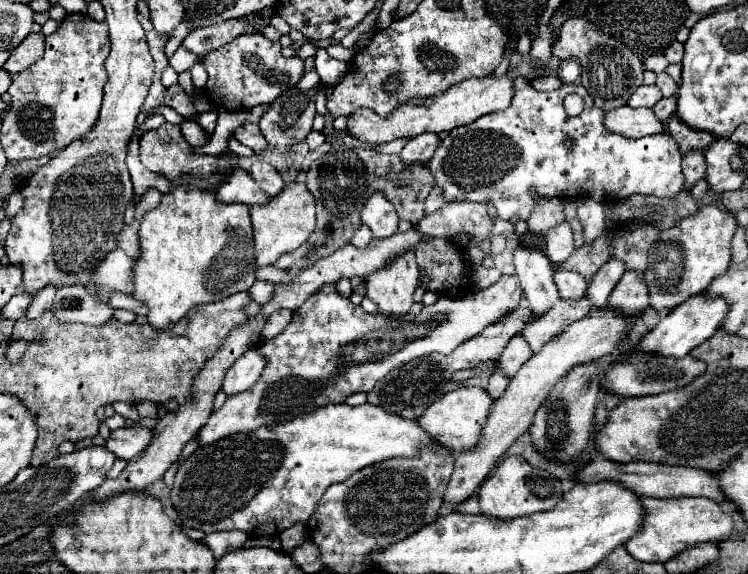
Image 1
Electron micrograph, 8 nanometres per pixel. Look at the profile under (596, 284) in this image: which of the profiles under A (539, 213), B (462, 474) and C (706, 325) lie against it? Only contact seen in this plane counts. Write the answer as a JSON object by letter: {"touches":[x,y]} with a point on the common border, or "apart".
{"A":"apart","B":{"touches":[599,307]},"C":"apart"}

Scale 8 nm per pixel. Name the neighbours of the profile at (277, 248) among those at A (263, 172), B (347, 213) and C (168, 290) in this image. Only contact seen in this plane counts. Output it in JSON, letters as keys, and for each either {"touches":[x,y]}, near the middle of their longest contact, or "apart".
{"A":{"touches":[280,191]},"B":{"touches":[315,206]},"C":{"touches":[252,237]}}

